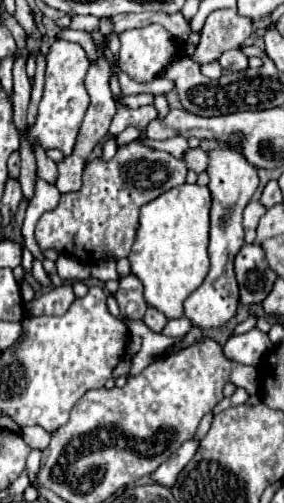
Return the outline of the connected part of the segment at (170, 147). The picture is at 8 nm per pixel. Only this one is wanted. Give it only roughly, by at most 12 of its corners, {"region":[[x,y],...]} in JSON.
{"region":[[175,135],[165,141],[145,139],[145,145],[183,159],[187,139]]}

